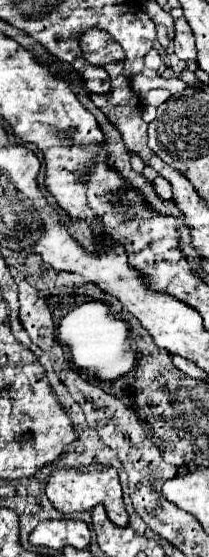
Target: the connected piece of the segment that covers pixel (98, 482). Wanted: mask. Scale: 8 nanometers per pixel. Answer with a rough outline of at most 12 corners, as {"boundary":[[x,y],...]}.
{"boundary":[[110,466],[54,470],[46,496],[62,514],[106,508],[128,524]]}

